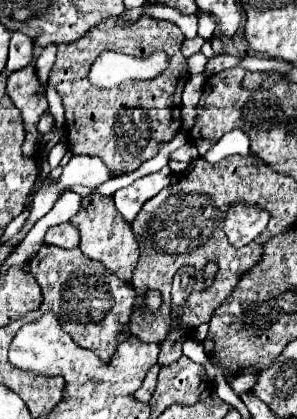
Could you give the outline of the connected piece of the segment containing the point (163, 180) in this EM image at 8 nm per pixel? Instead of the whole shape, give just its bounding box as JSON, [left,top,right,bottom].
[114,166,170,222]

